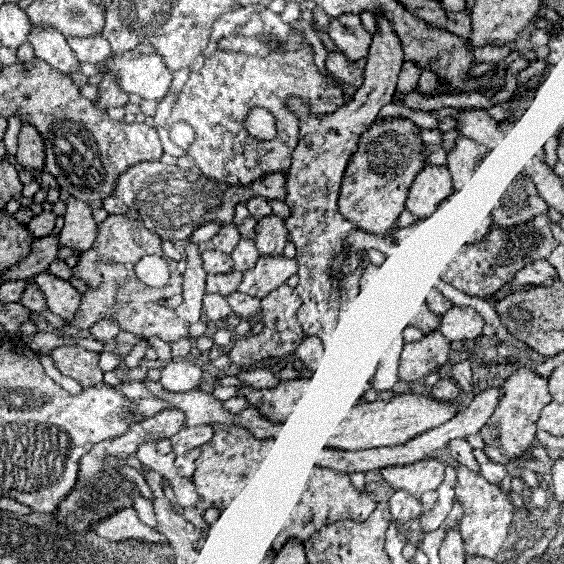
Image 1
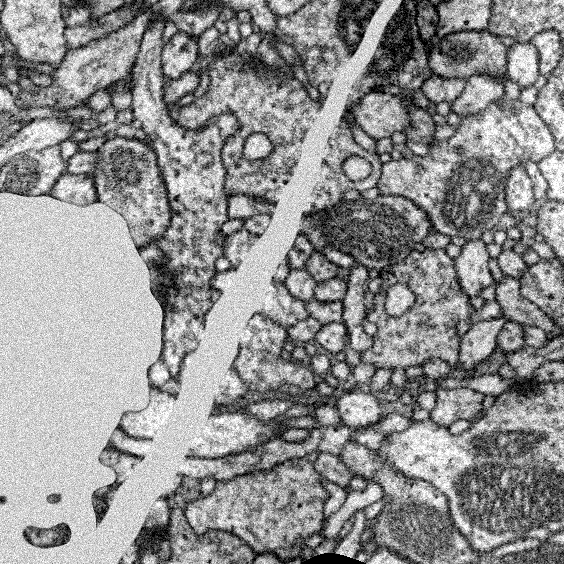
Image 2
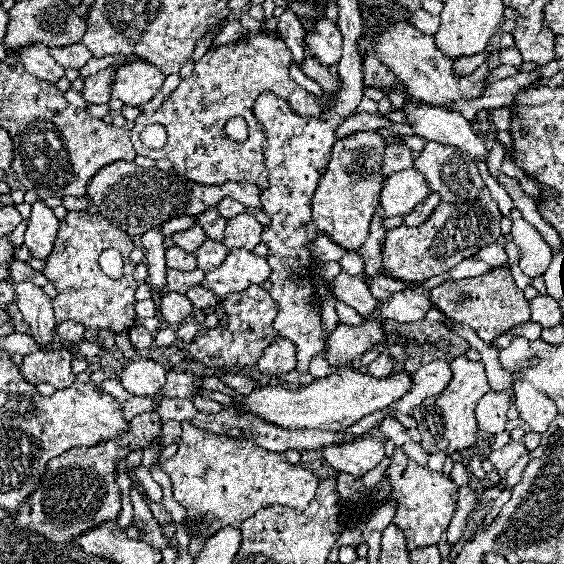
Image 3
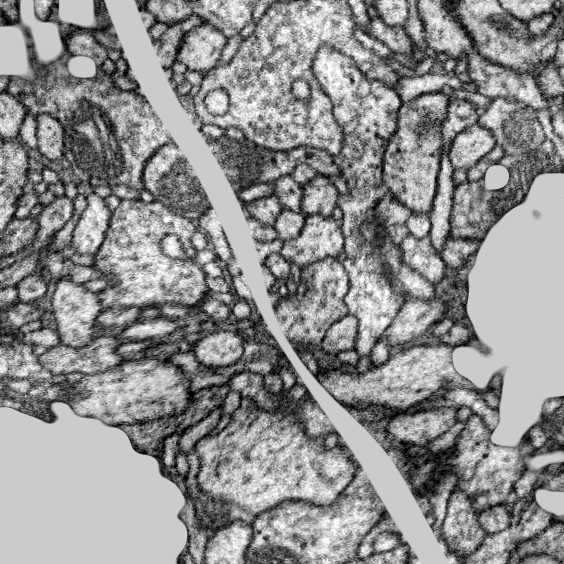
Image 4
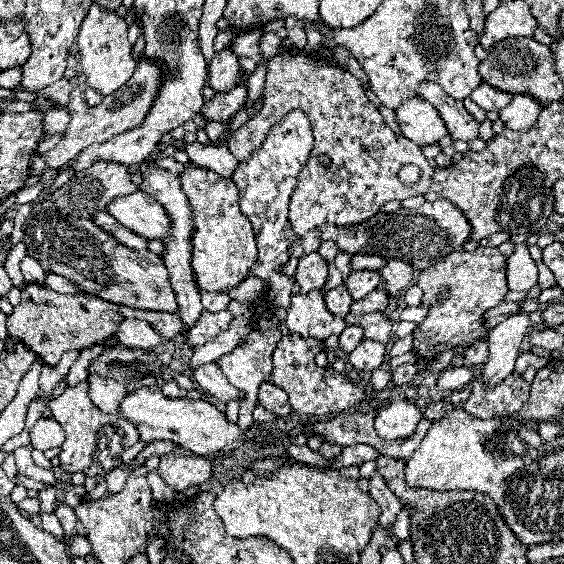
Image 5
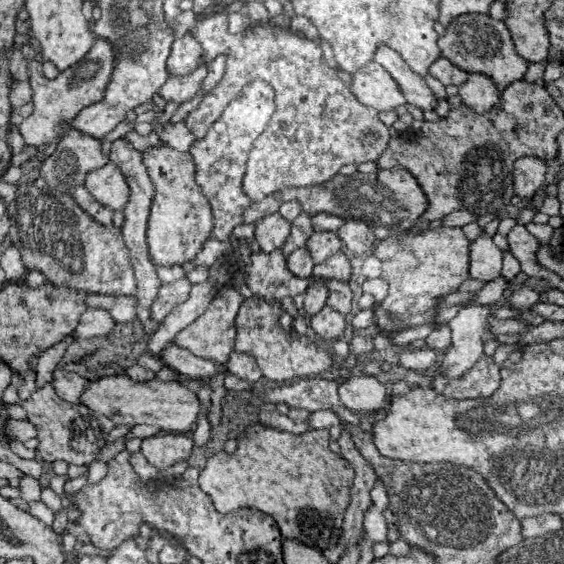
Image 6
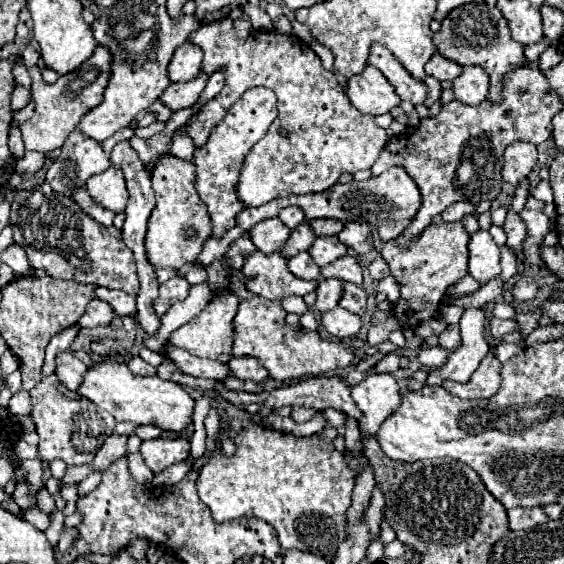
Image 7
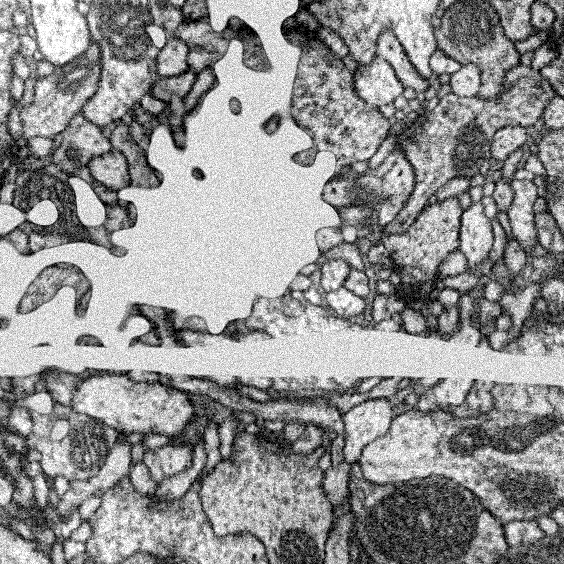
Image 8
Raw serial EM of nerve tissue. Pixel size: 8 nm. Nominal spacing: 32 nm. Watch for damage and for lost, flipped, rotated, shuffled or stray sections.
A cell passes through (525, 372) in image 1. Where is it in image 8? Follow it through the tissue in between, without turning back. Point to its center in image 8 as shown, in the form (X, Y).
(72, 446)

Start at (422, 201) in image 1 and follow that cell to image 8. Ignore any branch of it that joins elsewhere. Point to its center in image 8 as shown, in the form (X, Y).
(111, 170)

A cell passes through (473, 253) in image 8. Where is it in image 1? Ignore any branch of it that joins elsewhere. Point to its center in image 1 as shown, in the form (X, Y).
(79, 230)

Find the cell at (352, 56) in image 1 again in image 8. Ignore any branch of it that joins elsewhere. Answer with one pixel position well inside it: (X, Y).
(173, 62)

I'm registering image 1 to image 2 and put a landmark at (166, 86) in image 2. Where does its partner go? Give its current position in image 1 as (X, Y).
(363, 70)

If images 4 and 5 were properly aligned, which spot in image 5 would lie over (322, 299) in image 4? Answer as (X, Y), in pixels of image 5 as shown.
(297, 369)

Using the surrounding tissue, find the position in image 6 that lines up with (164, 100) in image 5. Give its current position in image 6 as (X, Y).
(125, 76)

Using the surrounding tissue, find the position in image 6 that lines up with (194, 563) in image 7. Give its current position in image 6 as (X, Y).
(197, 553)

